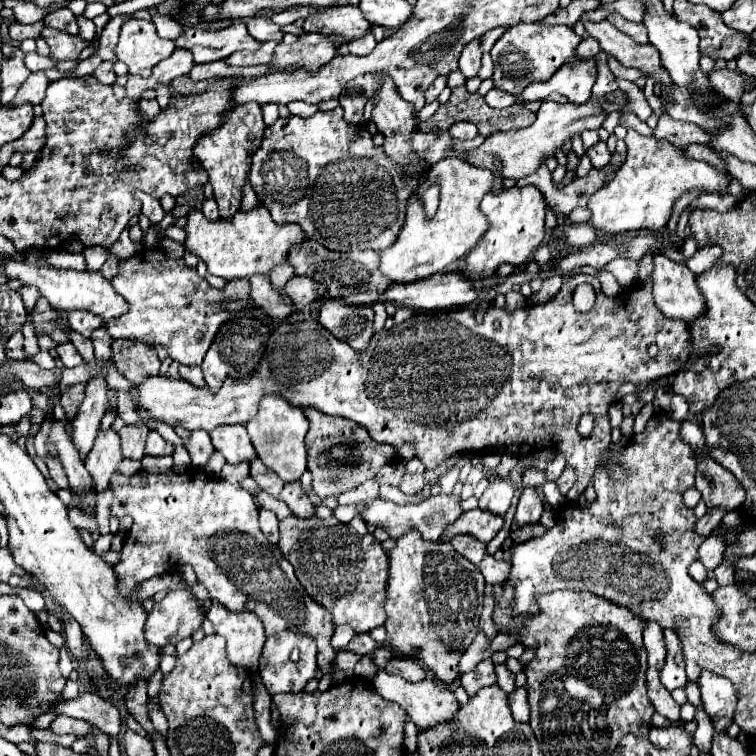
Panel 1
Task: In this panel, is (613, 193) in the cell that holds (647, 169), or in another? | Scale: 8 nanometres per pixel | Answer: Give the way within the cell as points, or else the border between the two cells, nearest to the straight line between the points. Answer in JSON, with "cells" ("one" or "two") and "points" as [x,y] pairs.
{"cells":"one","points":[[646,171]]}

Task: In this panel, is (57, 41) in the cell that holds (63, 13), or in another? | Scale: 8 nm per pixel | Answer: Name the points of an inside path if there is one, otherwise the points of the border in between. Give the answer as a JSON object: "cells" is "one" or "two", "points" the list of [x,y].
{"cells":"two","points":[[47,26],[50,28],[55,28],[60,32],[67,32],[68,34],[71,34],[75,37],[79,36]]}

